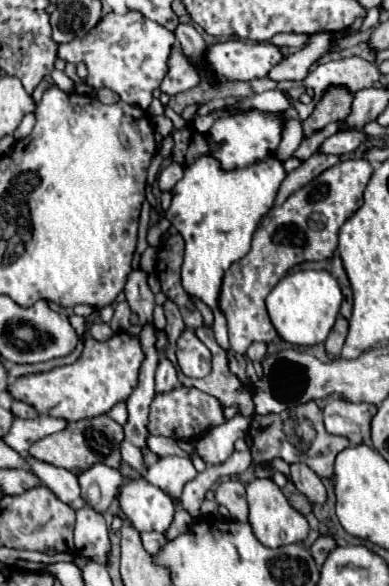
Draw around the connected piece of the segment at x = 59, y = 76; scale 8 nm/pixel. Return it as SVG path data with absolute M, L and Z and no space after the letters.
M55 69L50 76L53 80L53 84L62 91L67 93L74 91L75 83L63 71Z

